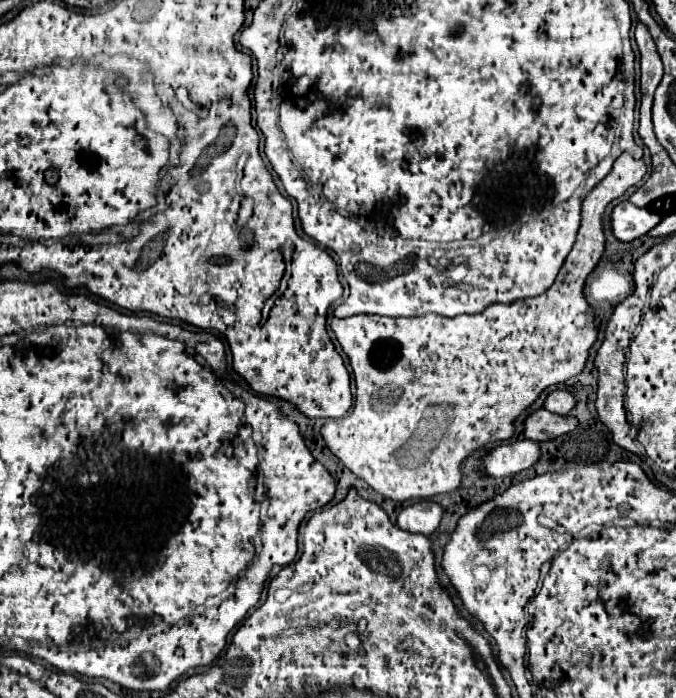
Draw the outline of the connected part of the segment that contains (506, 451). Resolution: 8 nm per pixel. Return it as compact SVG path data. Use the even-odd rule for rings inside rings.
M531 440L507 442L493 448L483 458L483 472L487 472L489 476L513 476L533 468L539 458L541 448L537 442Z

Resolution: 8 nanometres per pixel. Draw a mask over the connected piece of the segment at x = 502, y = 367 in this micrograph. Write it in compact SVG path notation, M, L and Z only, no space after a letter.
M629 152L615 160L613 170L583 200L583 220L577 242L559 270L555 284L543 292L543 296L515 300L515 304L493 304L475 316L445 318L439 314L425 314L413 318L387 318L355 314L349 318L333 318L331 330L351 362L357 396L355 408L345 420L327 420L323 424L321 436L327 448L357 478L365 480L377 494L389 500L427 500L441 492L455 492L463 480L461 464L469 454L491 442L511 440L515 434L515 418L527 410L547 386L565 382L583 372L589 360L589 348L599 334L593 322L595 318L591 318L593 310L583 298L583 282L599 264L605 250L603 212L613 200L637 186L645 174L645 162L635 160Z

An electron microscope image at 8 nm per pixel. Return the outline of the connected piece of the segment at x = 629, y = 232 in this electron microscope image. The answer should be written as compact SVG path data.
M621 202L613 208L613 234L623 242L631 242L645 236L659 222L659 214L649 212L645 208L637 208L631 202Z

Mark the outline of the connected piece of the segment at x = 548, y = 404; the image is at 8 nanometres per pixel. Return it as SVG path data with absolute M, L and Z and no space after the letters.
M555 390L545 400L545 408L553 414L569 414L575 408L575 404L577 404L575 396L567 390Z

